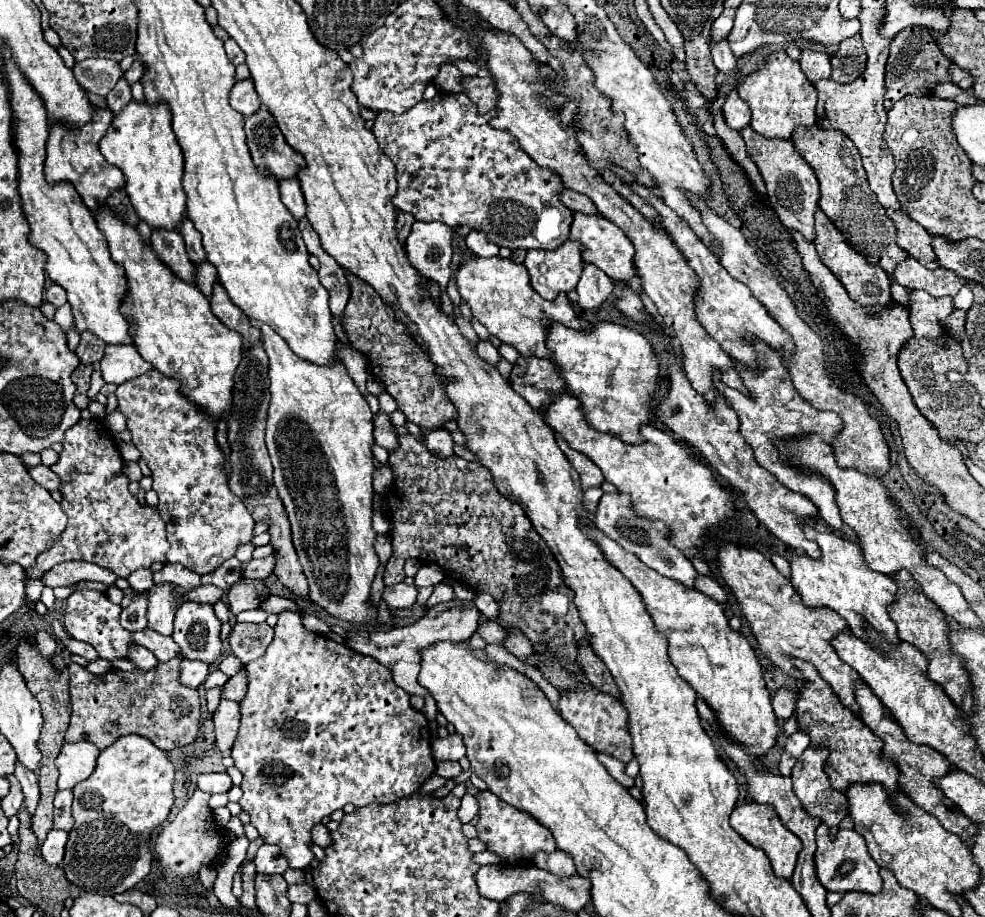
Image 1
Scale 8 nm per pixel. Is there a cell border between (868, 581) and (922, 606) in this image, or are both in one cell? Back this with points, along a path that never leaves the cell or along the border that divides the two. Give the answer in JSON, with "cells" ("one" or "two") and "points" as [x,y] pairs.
{"cells":"two","points":[[891,577],[895,584],[897,584],[896,600],[893,600],[893,603],[889,604],[886,609],[891,620],[897,625],[900,641]]}

